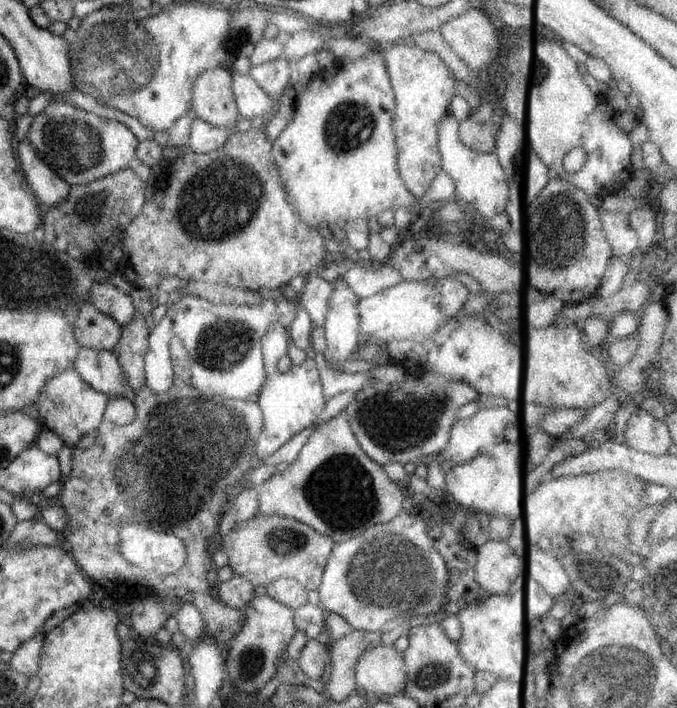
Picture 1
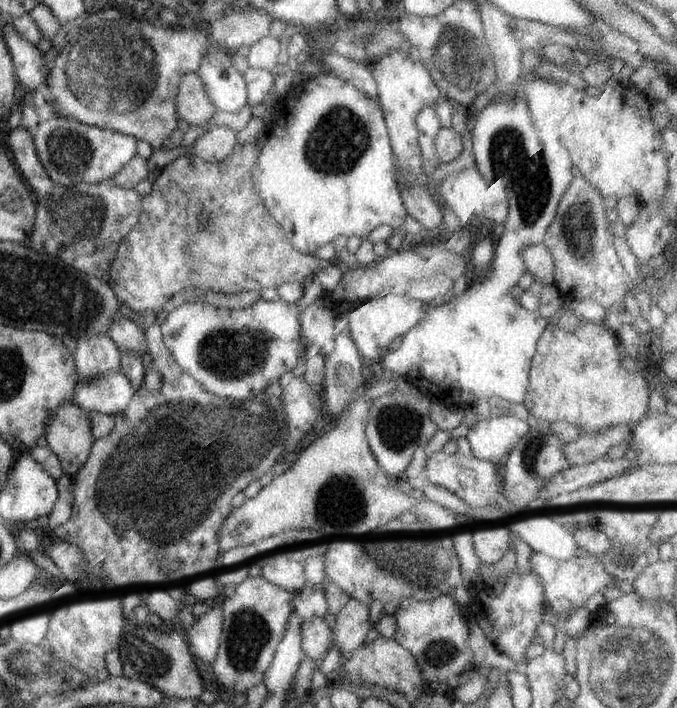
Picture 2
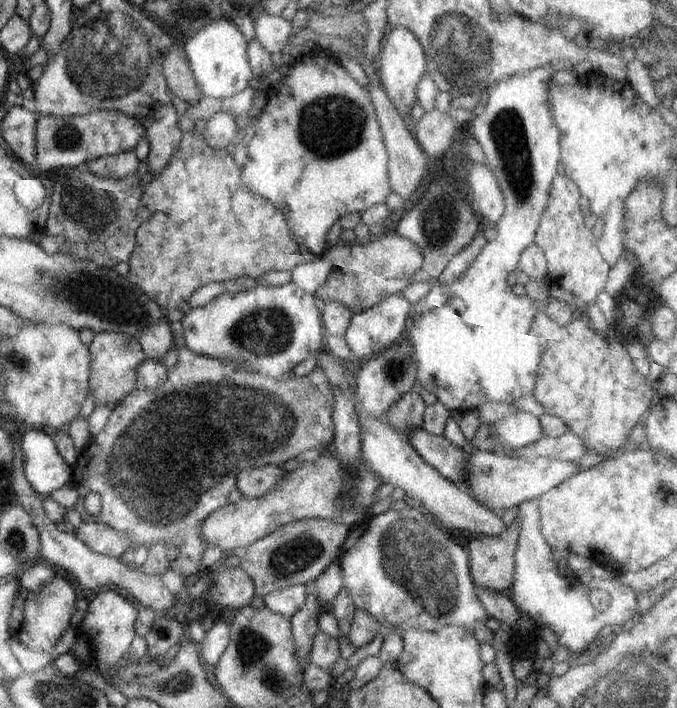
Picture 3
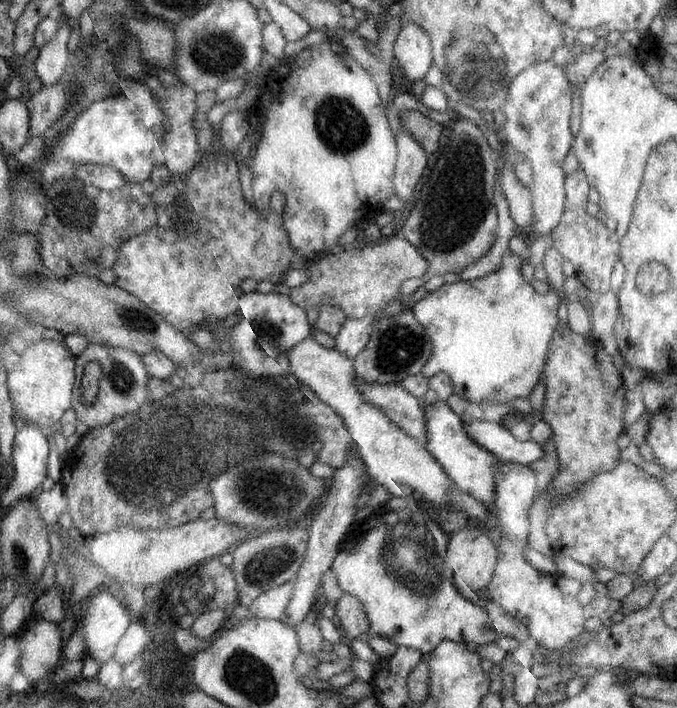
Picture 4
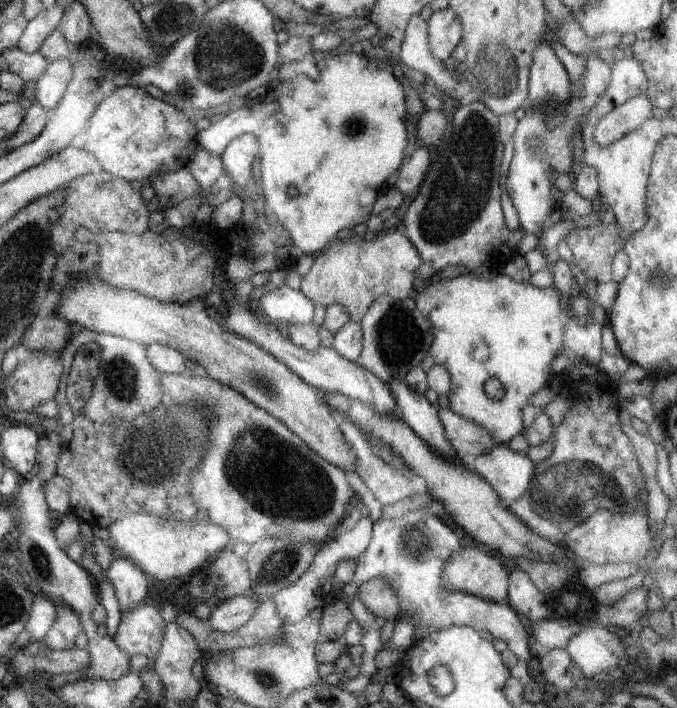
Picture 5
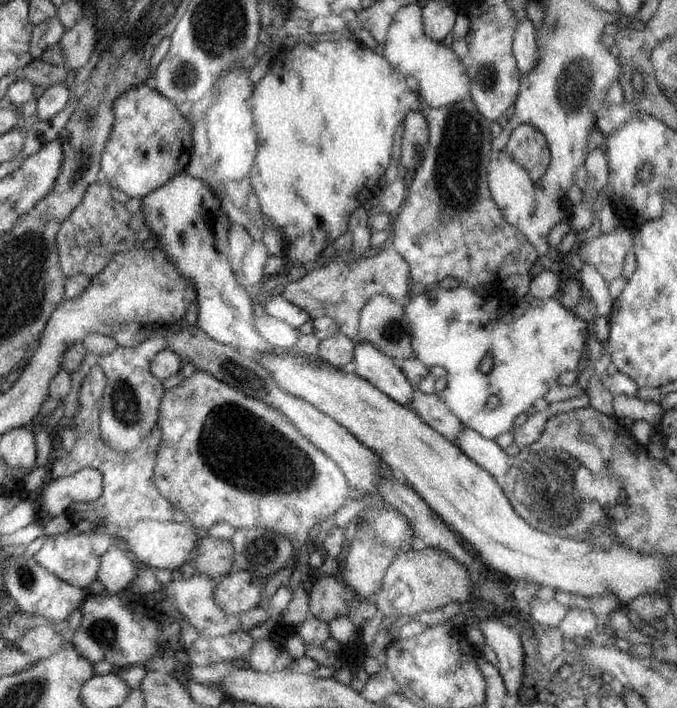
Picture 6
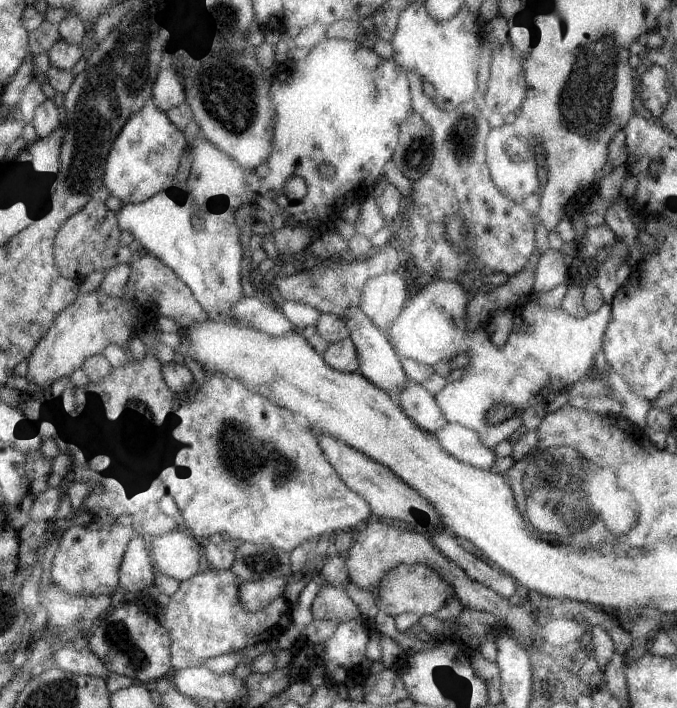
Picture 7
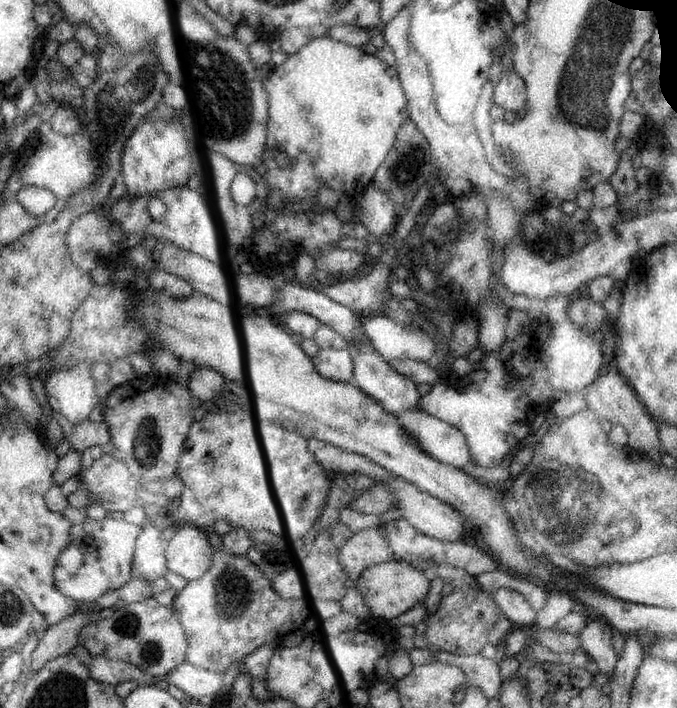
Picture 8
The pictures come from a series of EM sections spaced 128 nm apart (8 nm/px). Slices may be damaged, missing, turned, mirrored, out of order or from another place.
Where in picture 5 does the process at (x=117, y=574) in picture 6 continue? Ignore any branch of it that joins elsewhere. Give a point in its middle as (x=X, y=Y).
(x=127, y=577)

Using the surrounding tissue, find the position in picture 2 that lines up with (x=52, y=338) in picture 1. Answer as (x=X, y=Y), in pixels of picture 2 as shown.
(x=44, y=352)

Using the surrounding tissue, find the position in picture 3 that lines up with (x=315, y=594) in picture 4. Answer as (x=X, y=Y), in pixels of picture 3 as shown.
(x=330, y=590)

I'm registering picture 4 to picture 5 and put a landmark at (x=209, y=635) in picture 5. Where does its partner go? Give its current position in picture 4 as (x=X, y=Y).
(x=194, y=640)

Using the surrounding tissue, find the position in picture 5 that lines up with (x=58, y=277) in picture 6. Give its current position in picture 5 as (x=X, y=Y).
(x=56, y=271)

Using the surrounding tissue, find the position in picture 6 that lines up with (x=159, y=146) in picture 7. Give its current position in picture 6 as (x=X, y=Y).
(x=158, y=143)

